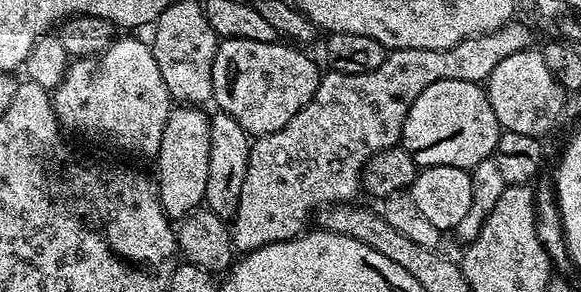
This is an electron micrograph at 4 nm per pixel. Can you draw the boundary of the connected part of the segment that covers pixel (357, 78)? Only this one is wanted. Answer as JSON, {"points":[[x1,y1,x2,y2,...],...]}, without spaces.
{"points":[[506,24,496,33,483,37,471,37,449,49,394,49,385,56,382,67,374,67,374,71,325,72,310,103,306,103,306,107,302,107,302,111,298,111,298,115,294,115,294,119,286,123,286,127,251,142,246,163,246,179,242,179,242,195,238,195,238,211,230,218,233,250,243,255,270,243,298,237,309,228,320,206,351,202,355,198,352,196,361,192,360,175,364,164,374,155,387,149,395,149,401,144,400,136,406,123,406,115,414,99,418,99,418,95,422,95,422,91,426,91,430,83,446,79,487,82,488,76,494,71,494,67,498,67,498,63,502,63,502,59,510,59,510,55,533,44,531,31,524,25,516,24]]}

